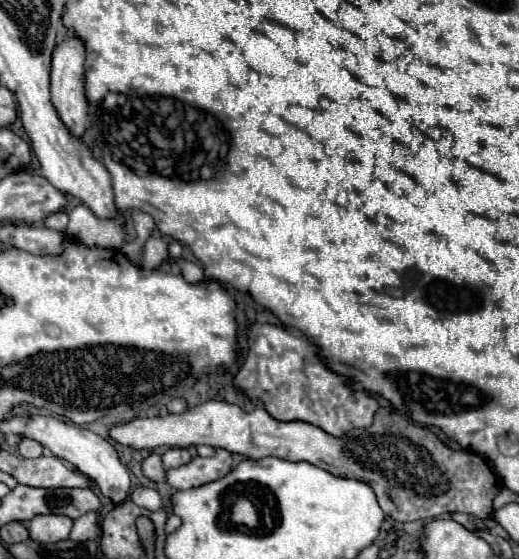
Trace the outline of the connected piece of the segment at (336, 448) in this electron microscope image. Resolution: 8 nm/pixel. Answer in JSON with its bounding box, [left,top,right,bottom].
[110,400,500,522]

